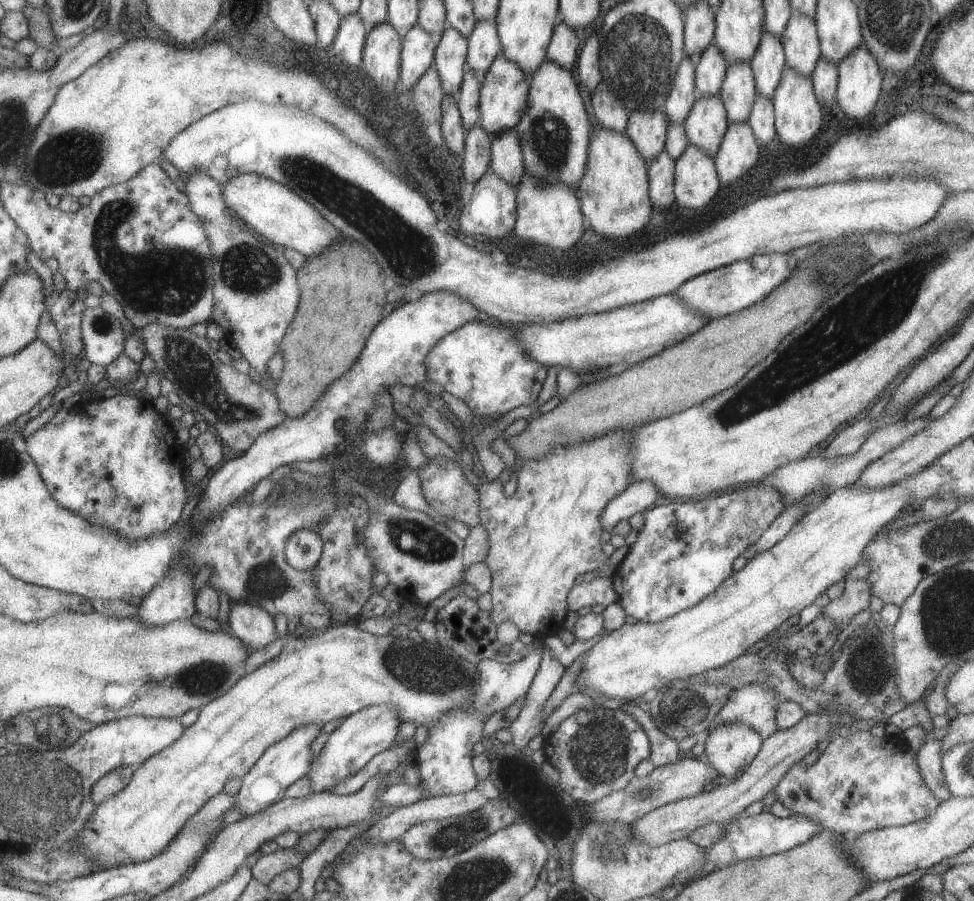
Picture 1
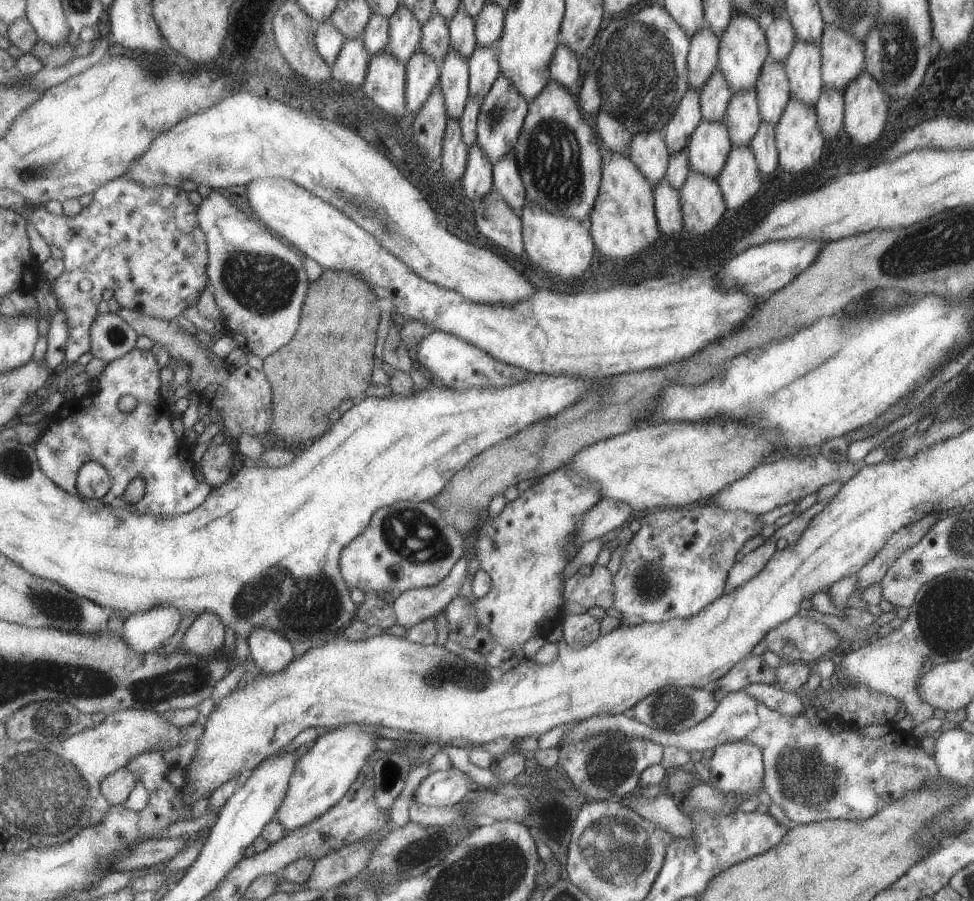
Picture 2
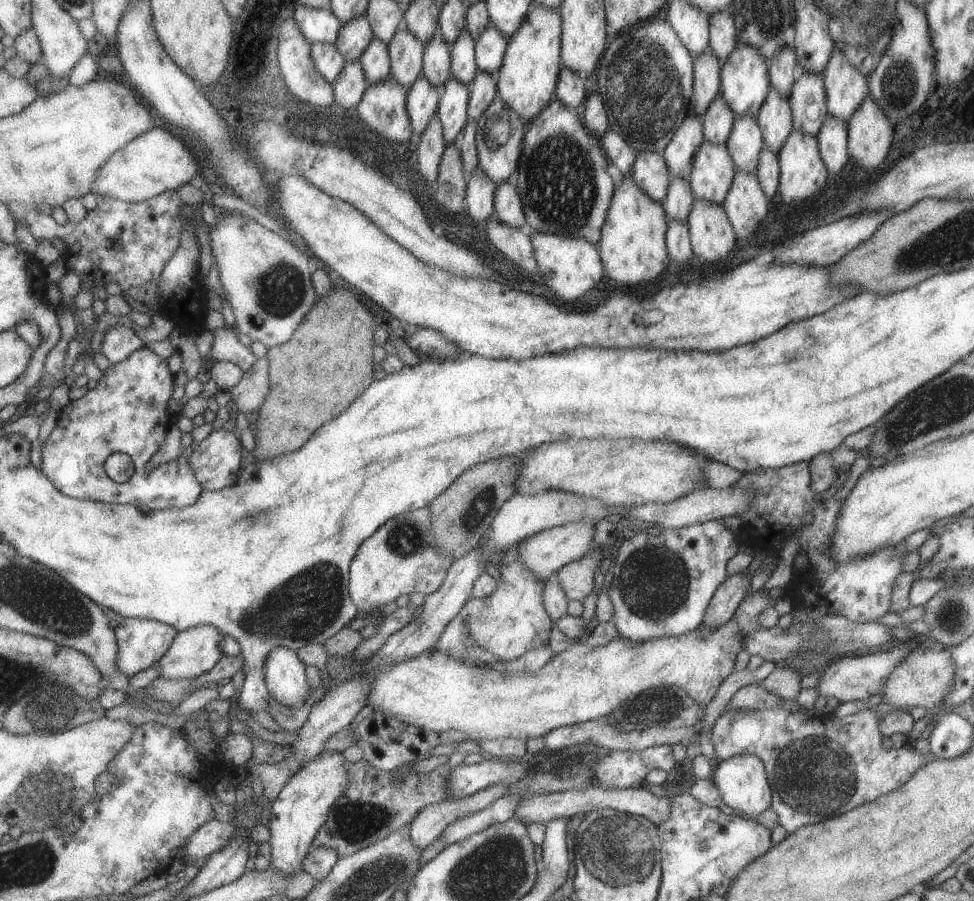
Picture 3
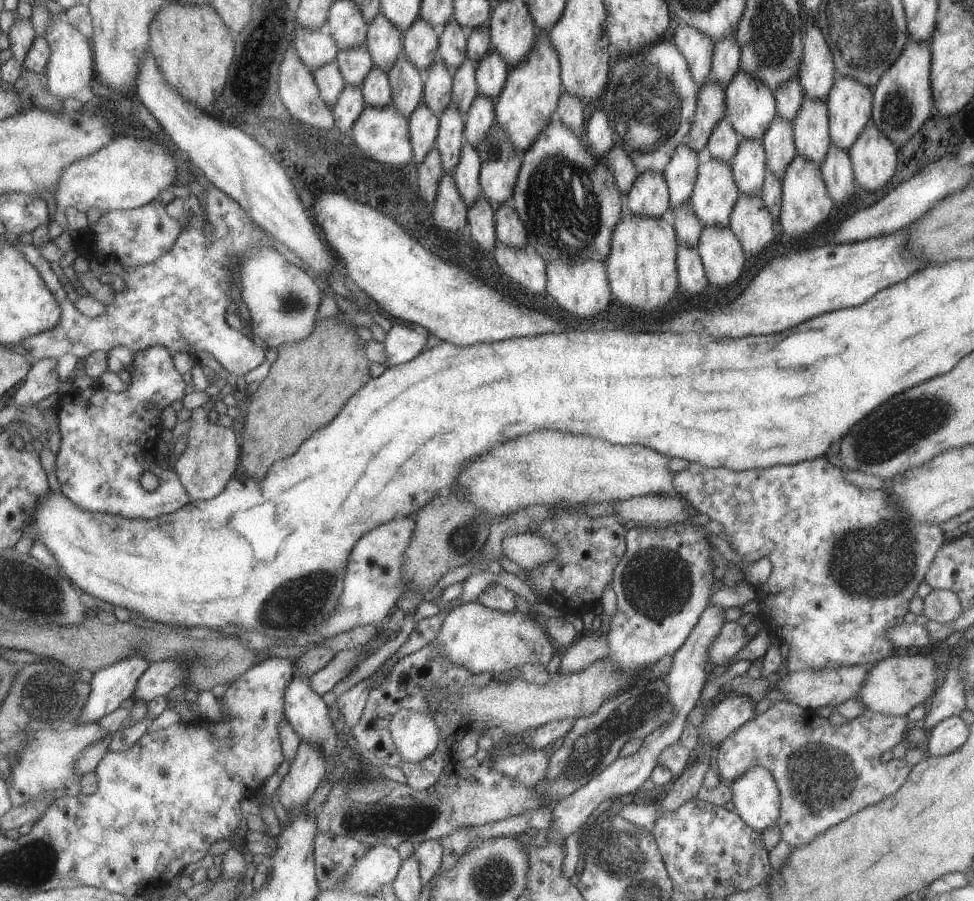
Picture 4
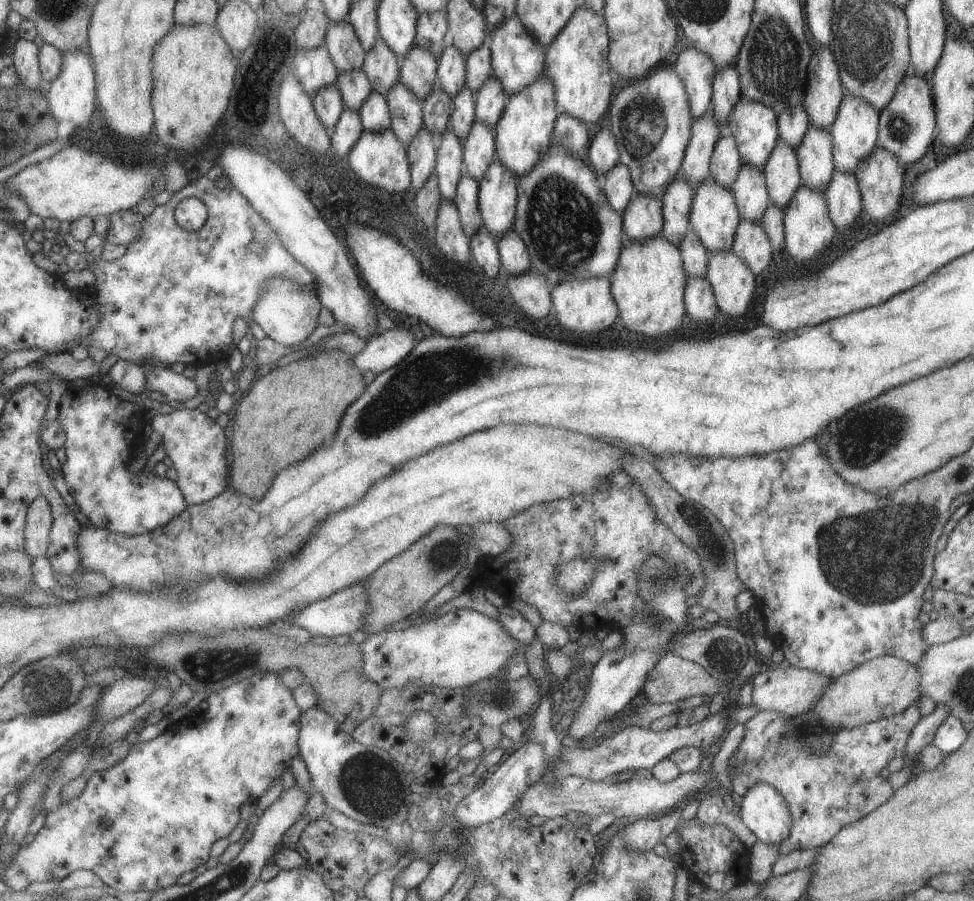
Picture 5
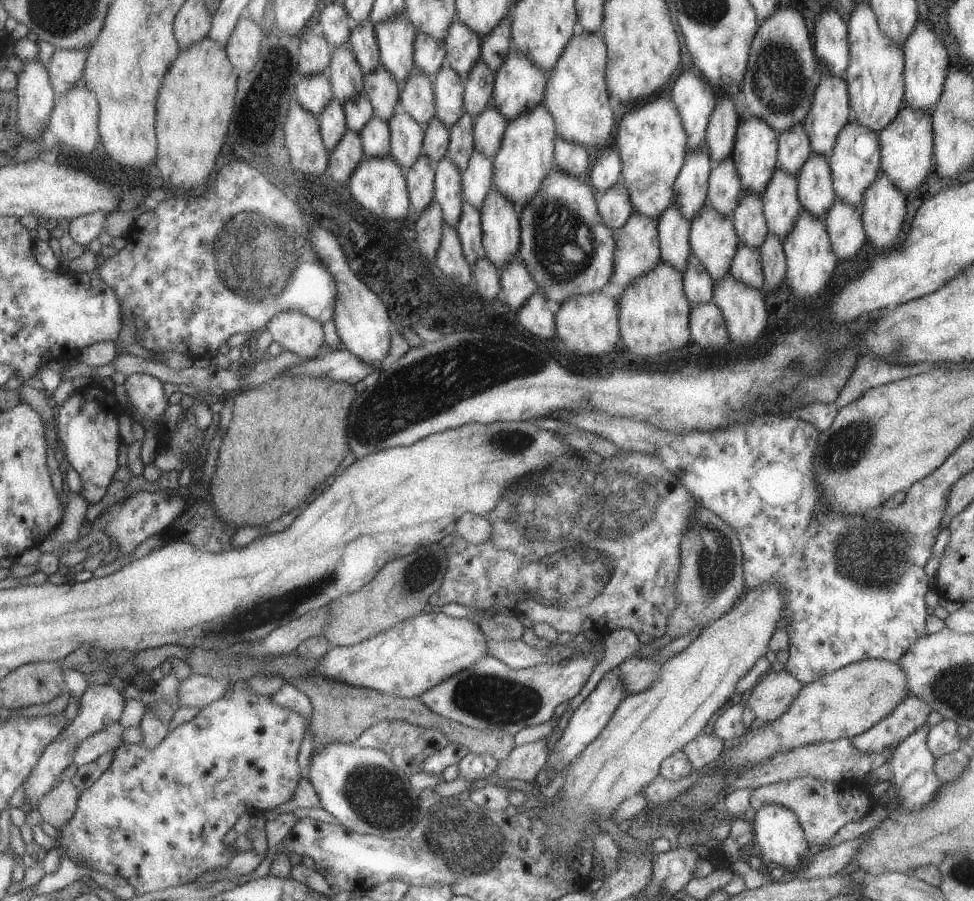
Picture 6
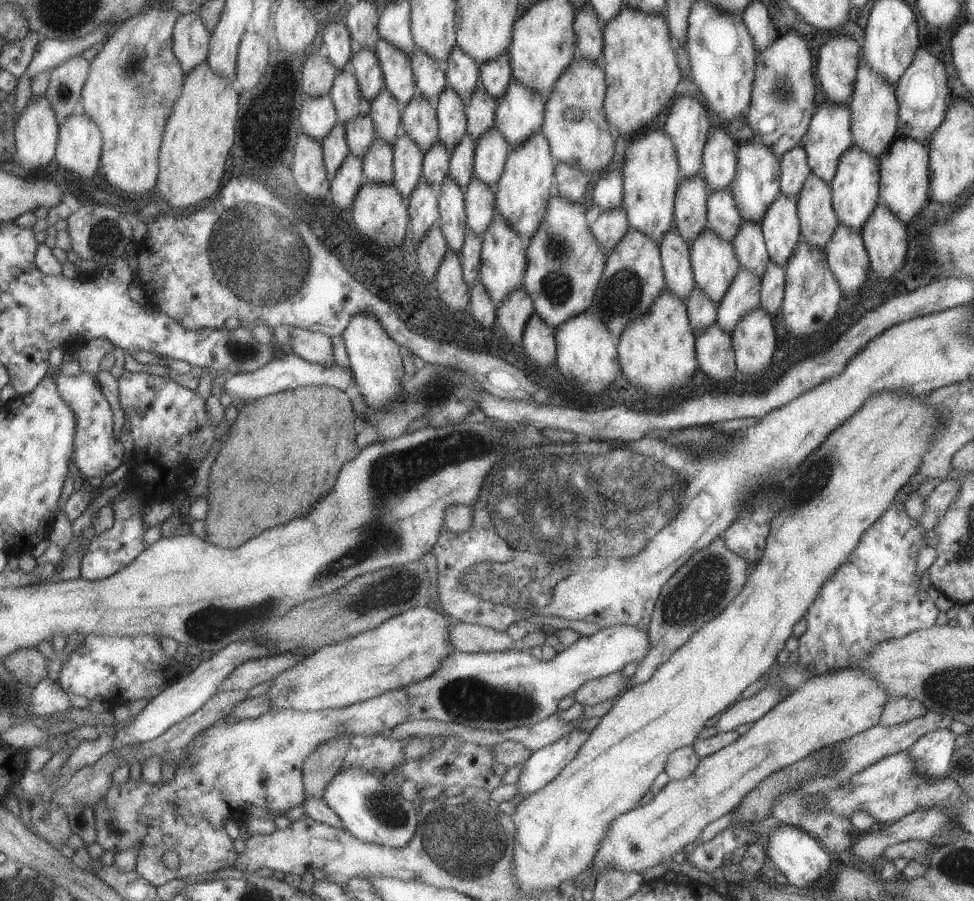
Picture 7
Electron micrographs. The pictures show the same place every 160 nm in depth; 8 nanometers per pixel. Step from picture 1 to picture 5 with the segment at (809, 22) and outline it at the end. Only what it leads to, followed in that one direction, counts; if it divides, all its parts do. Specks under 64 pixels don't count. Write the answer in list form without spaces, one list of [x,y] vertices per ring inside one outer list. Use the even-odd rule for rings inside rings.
[[[809,124],[794,152],[802,185],[823,194],[827,184],[831,182],[834,170],[832,142],[828,130]]]

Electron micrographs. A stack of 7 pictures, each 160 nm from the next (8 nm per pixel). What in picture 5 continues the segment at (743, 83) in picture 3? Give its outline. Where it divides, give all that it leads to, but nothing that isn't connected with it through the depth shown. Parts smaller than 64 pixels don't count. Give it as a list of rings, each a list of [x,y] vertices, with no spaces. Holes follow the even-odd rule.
[[[742,96],[737,100],[737,104],[733,106],[733,110],[727,116],[727,126],[725,129],[731,134],[735,140],[737,152],[743,166],[753,166],[755,170],[763,170],[771,150],[777,144],[778,129],[776,124],[776,116],[767,106],[763,106],[761,102],[753,102]]]

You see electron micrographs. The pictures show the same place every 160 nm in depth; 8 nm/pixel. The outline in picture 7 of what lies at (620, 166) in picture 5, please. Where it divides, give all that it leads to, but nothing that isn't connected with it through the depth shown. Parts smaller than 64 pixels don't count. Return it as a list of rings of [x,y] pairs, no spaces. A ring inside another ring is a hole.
[[[621,204],[610,209],[603,209],[590,224],[590,231],[604,252],[608,253],[627,232],[628,227],[626,210]]]

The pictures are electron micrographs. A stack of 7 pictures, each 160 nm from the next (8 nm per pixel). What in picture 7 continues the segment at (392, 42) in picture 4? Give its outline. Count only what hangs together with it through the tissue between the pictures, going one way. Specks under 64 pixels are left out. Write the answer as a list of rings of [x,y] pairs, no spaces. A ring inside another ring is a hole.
[[[385,88],[379,89],[376,96],[368,103],[370,106],[368,115],[372,120],[374,131],[376,132],[375,136],[381,137],[392,146],[401,129],[401,104]]]

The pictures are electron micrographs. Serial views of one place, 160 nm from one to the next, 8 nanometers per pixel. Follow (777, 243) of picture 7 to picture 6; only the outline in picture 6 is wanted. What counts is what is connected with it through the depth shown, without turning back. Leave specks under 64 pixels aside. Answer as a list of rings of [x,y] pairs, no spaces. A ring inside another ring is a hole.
[[[777,167],[760,198],[768,231],[783,238],[793,228],[793,221],[802,208],[796,191],[796,176]]]

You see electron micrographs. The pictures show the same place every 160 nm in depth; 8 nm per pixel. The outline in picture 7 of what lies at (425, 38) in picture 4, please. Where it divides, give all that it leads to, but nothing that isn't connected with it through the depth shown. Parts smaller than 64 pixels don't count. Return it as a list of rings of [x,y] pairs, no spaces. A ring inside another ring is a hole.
[[[420,95],[413,97],[401,107],[400,126],[400,130],[419,145],[422,154],[439,141],[436,110],[425,97]]]

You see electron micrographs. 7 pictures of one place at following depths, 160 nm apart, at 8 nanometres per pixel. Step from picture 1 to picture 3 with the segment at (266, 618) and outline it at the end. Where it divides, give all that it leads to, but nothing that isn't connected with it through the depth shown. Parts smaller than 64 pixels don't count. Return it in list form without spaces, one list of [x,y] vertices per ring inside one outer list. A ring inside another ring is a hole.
[[[273,647],[265,655],[262,675],[268,694],[286,707],[299,707],[312,687],[310,671],[297,657],[297,652],[285,647]]]

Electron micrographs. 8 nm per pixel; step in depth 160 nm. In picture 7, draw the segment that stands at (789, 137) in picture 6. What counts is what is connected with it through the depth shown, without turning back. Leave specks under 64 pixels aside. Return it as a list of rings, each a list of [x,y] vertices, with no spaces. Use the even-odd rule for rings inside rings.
[[[801,144],[784,152],[780,158],[781,193],[797,198],[802,182],[811,174],[806,152]]]

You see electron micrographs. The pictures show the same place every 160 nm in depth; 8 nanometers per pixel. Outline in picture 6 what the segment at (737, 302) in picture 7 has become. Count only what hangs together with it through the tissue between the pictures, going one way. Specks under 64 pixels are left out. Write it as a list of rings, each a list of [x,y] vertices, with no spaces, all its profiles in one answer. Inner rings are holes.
[[[738,243],[730,262],[729,273],[743,284],[762,290],[764,288],[764,276],[761,261],[758,248]]]

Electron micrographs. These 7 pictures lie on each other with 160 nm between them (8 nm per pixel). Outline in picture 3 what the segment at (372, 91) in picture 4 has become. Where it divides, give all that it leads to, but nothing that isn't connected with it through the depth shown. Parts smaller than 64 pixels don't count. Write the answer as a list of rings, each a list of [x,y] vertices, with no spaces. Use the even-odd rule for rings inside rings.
[[[375,36],[369,41],[358,59],[368,84],[383,80],[390,74],[388,48],[382,40]]]

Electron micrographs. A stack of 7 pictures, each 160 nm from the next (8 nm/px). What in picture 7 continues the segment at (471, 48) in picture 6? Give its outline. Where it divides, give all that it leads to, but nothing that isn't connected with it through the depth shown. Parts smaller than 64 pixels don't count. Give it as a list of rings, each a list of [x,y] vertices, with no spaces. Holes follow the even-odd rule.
[[[456,44],[447,55],[443,64],[447,86],[451,87],[463,101],[467,101],[476,82],[479,81],[479,69],[470,54]]]

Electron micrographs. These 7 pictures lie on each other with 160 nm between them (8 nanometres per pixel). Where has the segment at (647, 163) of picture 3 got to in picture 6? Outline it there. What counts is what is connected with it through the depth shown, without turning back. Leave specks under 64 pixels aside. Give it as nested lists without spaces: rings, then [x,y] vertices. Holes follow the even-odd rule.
[[[632,211],[631,216],[618,228],[613,231],[614,238],[614,271],[610,276],[611,282],[617,286],[616,302],[620,292],[634,281],[635,277],[654,269],[661,261],[658,241],[657,219],[645,217],[644,214]]]

